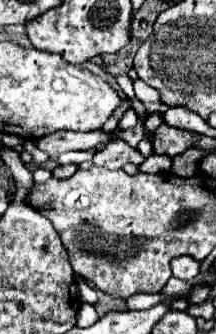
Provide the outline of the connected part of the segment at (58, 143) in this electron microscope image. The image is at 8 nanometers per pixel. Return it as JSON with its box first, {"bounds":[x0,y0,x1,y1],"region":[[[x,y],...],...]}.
{"bounds":[36,128,122,154],"region":[[[116,128],[114,132],[106,132],[106,130],[94,130],[94,132],[54,132],[50,136],[44,136],[42,140],[36,140],[38,148],[52,154],[62,154],[62,152],[70,152],[70,150],[92,150],[98,144],[108,144],[118,140],[118,132],[122,132],[120,128]]]}

